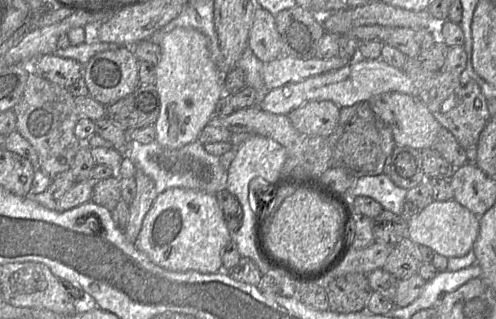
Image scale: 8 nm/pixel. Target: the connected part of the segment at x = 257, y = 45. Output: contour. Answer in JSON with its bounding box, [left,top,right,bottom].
[247,6,283,63]

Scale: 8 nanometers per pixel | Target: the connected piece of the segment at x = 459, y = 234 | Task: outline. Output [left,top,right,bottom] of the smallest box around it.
[407,199,479,257]

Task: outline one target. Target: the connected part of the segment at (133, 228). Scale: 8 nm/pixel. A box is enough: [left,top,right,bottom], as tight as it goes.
[123,169,158,245]

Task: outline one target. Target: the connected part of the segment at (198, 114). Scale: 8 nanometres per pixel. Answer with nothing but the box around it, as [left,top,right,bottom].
[155,28,224,149]

